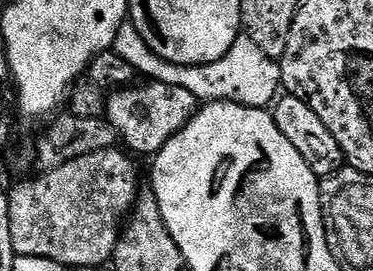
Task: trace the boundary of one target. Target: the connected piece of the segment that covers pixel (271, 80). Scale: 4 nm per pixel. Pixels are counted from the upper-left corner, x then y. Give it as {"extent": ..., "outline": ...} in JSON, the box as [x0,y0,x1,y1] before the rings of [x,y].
{"extent":[112,20,282,107],"outline":[[[127,20],[120,24],[120,32],[116,32],[116,40],[112,47],[118,55],[143,79],[163,82],[164,84],[176,84],[176,88],[185,88],[192,92],[203,103],[208,102],[235,102],[245,106],[269,107],[271,103],[279,97],[280,87],[282,85],[282,68],[275,59],[264,56],[256,44],[245,36],[239,36],[236,44],[220,60],[212,64],[203,66],[181,66],[172,64],[144,44],[144,36],[136,32],[133,24]]]}

